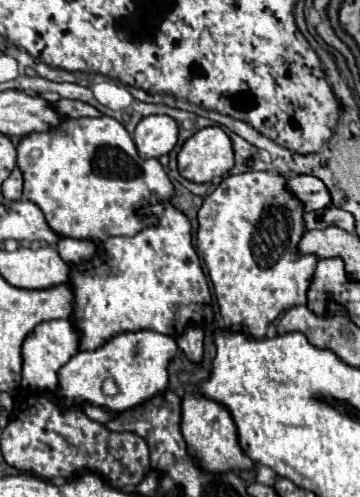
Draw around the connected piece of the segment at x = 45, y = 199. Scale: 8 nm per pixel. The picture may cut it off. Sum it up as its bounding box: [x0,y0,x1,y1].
[18,116,174,244]

